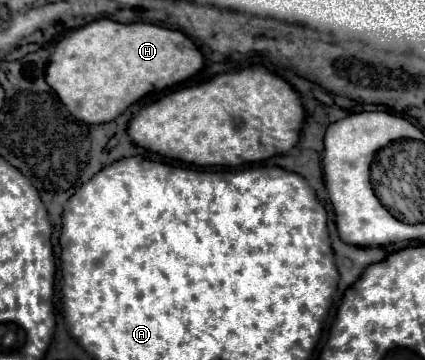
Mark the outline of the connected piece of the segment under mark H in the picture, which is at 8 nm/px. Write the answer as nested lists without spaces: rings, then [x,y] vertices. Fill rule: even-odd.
[[[110,19],[92,21],[66,35],[54,49],[46,69],[46,83],[58,93],[66,109],[80,121],[104,123],[118,117],[126,107],[142,99],[156,87],[174,87],[204,67],[200,49],[180,31],[170,31],[150,23],[116,23]]]

